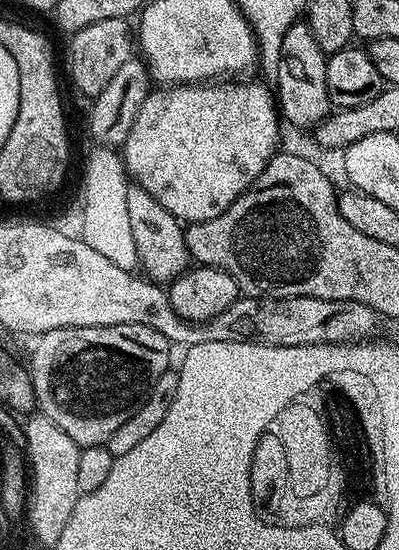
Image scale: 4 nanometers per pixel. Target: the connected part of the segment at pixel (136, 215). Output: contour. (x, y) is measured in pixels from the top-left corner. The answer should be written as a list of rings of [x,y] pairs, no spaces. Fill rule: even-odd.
[[[135,184],[129,185],[126,192],[126,208],[130,208],[130,233],[134,236],[134,248],[140,257],[142,270],[144,266],[143,273],[157,284],[171,284],[190,266],[184,226],[174,215],[166,212],[166,208],[146,192],[146,188]]]

